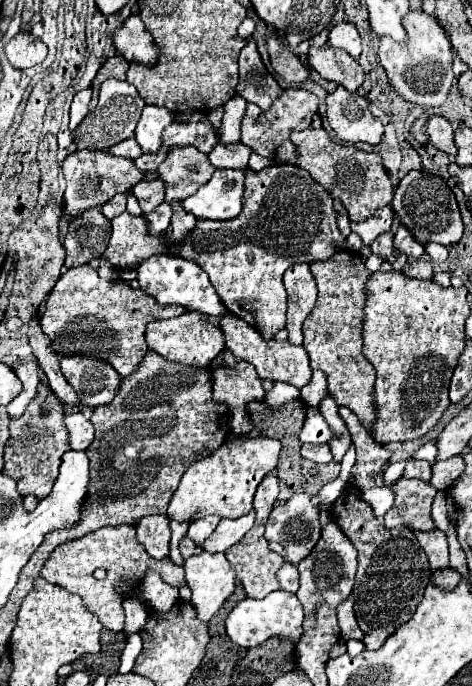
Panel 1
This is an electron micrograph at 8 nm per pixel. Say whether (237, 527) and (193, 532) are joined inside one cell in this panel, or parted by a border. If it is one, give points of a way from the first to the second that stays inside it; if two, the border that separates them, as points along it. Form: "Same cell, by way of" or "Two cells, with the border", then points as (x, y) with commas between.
Two cells, with the border (201, 546), (214, 532), (221, 518)

